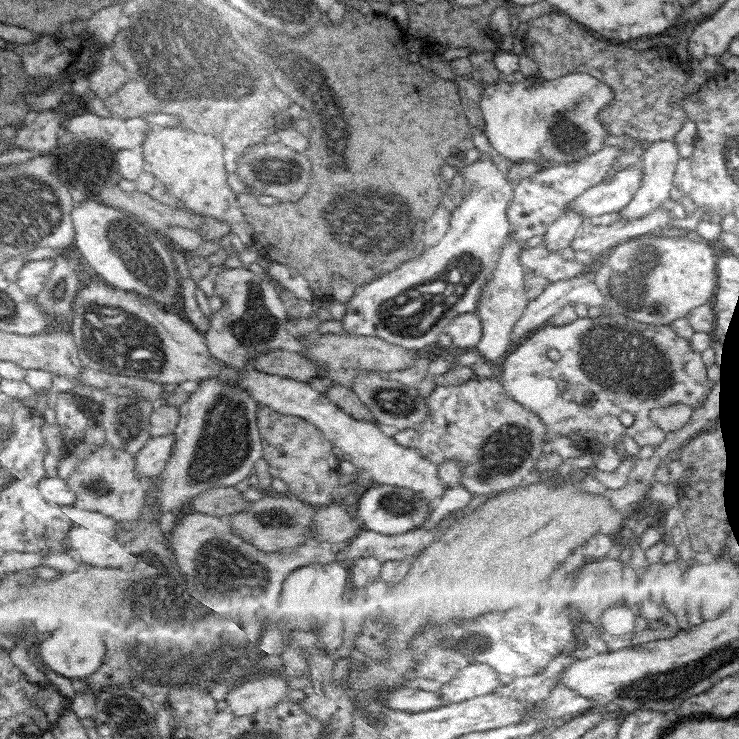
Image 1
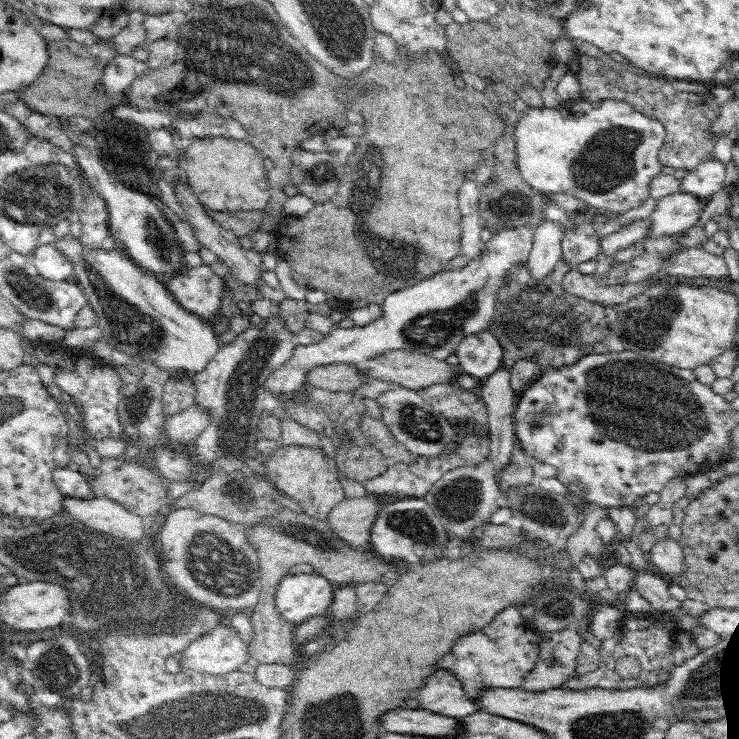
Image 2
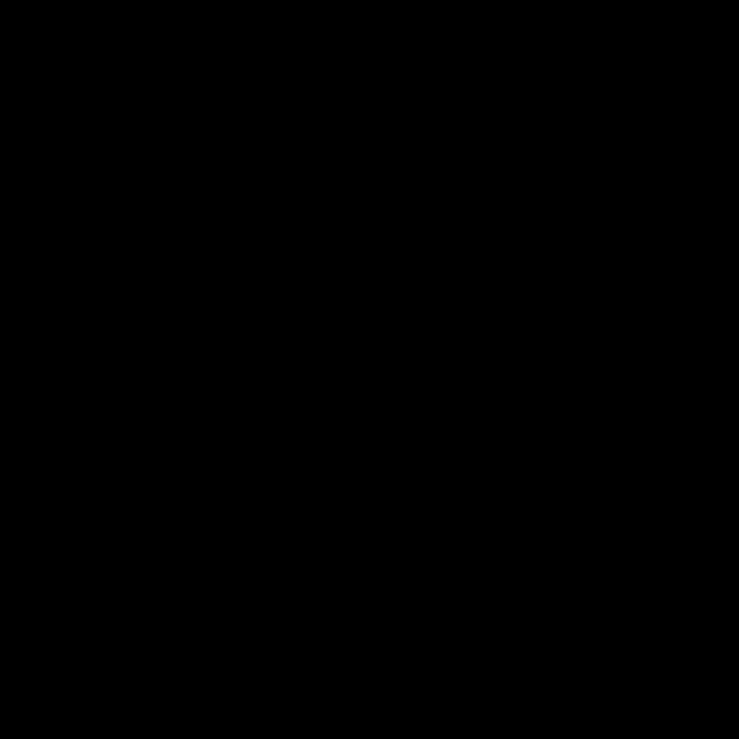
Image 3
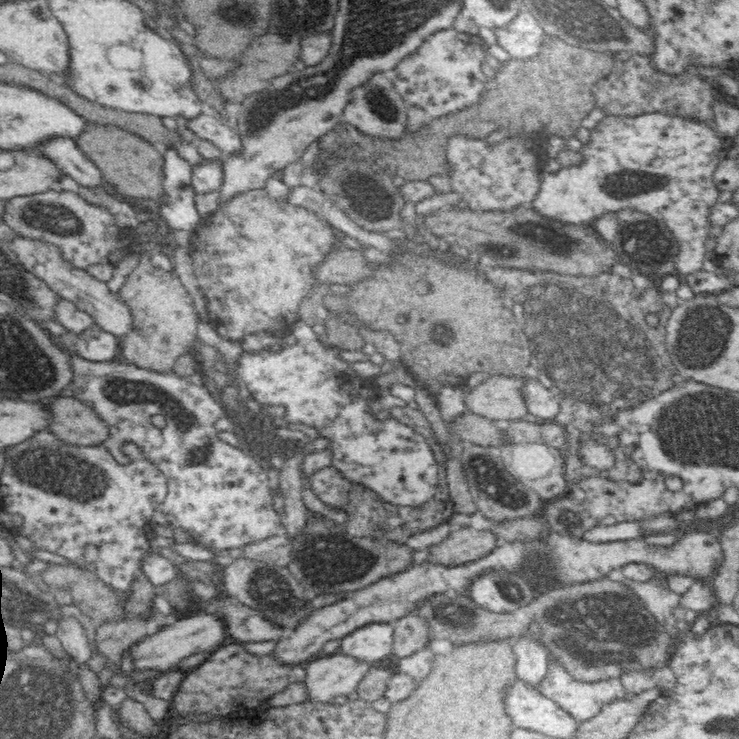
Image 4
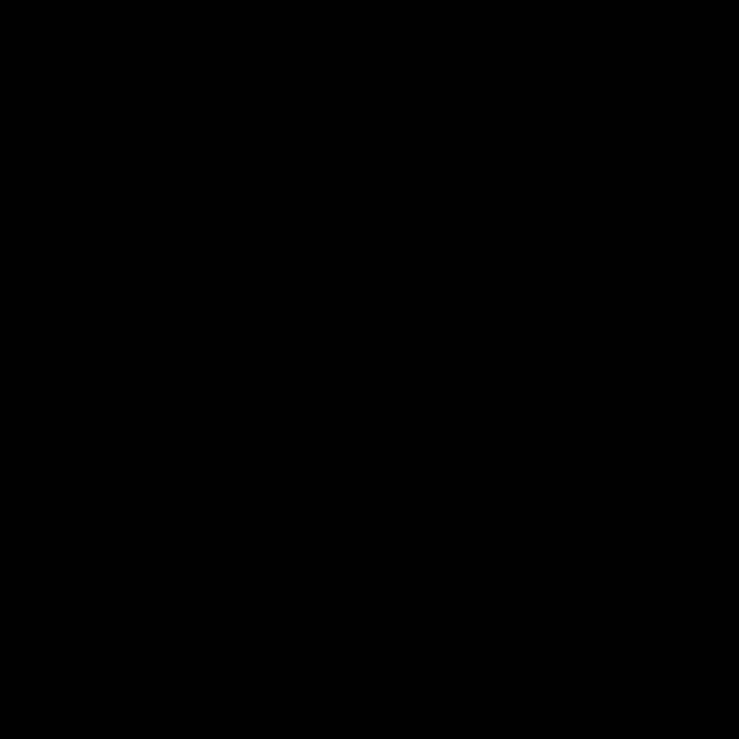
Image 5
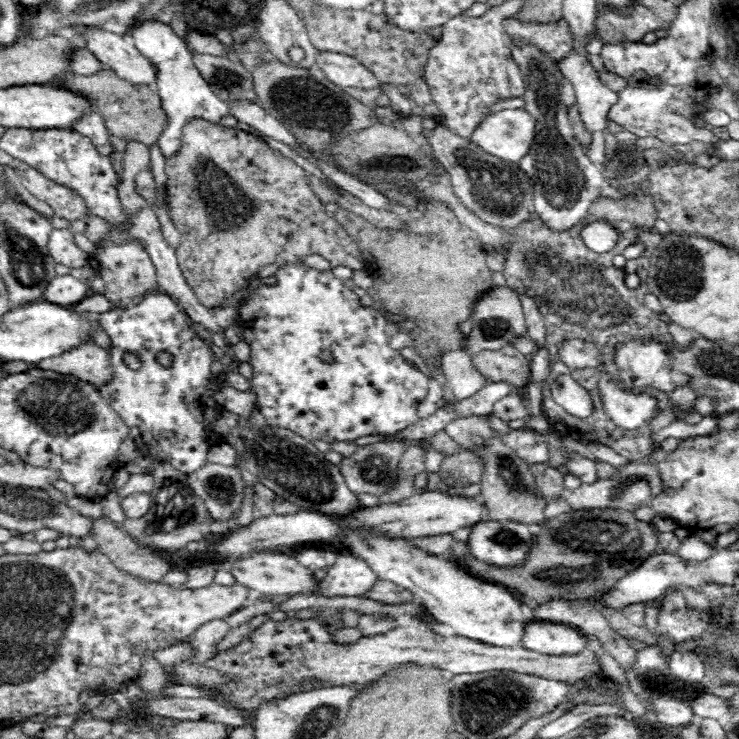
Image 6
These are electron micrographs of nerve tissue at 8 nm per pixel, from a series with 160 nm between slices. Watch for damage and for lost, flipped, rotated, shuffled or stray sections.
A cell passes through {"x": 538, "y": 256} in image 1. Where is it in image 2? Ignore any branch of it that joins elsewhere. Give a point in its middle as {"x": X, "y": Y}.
{"x": 608, "y": 291}

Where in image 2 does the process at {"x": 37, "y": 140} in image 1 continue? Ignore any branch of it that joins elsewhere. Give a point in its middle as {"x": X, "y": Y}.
{"x": 120, "y": 72}

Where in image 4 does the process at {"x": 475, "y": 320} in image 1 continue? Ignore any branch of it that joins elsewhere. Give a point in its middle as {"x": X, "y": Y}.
{"x": 541, "y": 403}

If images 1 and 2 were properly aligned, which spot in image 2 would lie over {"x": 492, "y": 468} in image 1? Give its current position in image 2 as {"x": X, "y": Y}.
{"x": 492, "y": 496}

